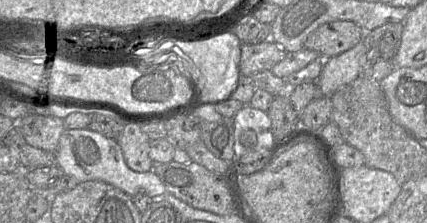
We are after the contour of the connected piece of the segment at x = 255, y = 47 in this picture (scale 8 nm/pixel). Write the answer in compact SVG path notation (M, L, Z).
M271 39L258 44L241 44L240 75L251 77L255 73L271 70L287 56L282 47Z

